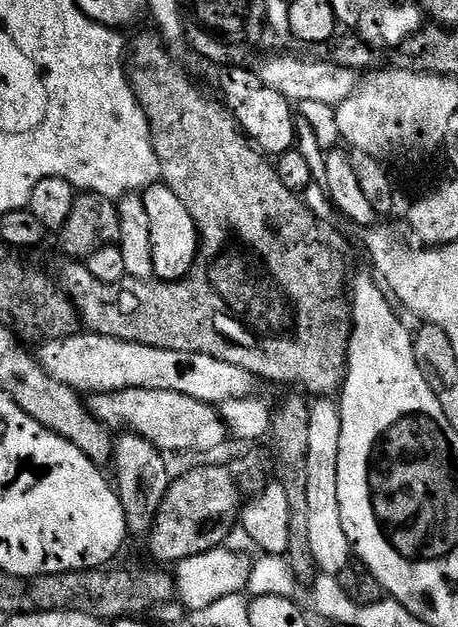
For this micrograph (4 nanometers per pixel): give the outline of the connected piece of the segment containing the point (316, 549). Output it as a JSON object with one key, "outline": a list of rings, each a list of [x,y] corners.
{"outline":[[[317,397],[312,400],[311,406],[309,408],[309,424],[307,425],[307,457],[305,458],[305,476],[307,477],[307,522],[309,531],[309,541],[311,541],[311,557],[315,557],[315,565],[317,566],[318,572],[322,575],[331,575],[334,577],[340,576],[343,569],[347,569],[351,562],[351,556],[353,555],[353,546],[349,543],[349,538],[347,533],[343,533],[343,517],[339,517],[339,437],[341,436],[341,409],[338,400],[333,397]]]}

